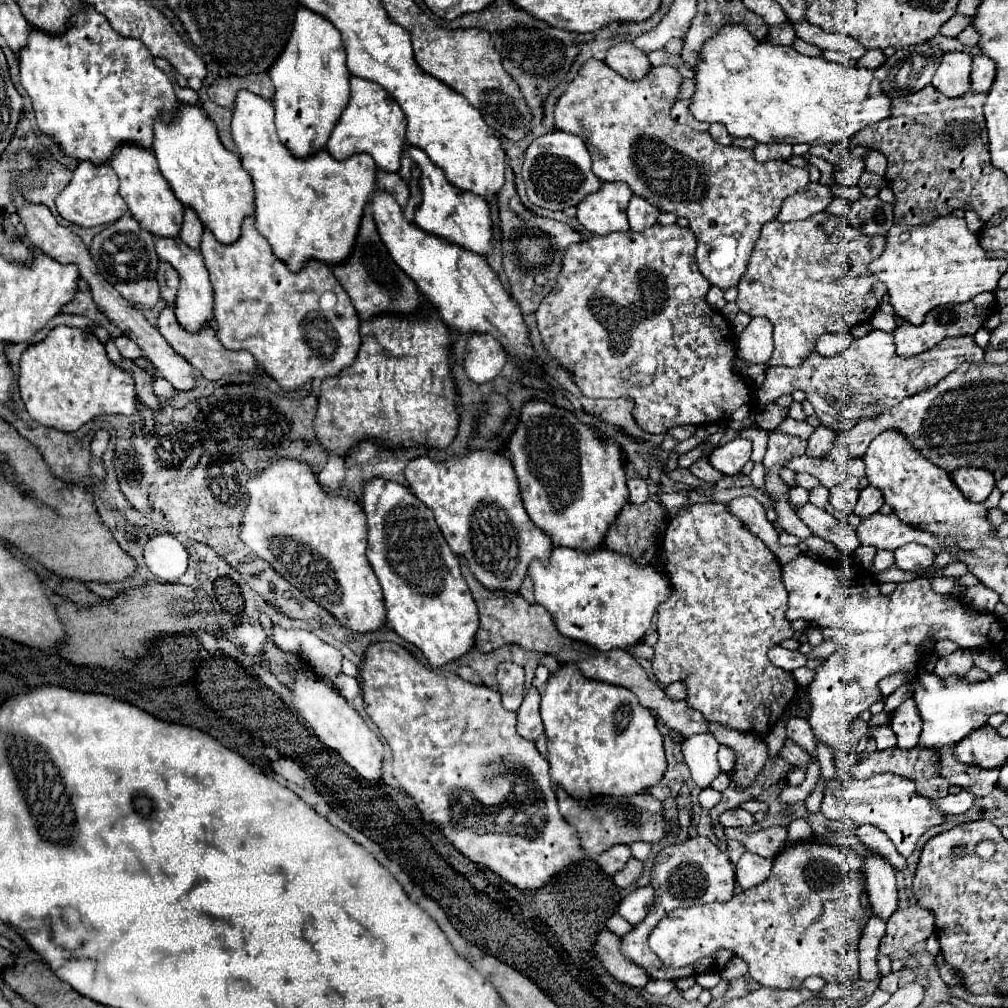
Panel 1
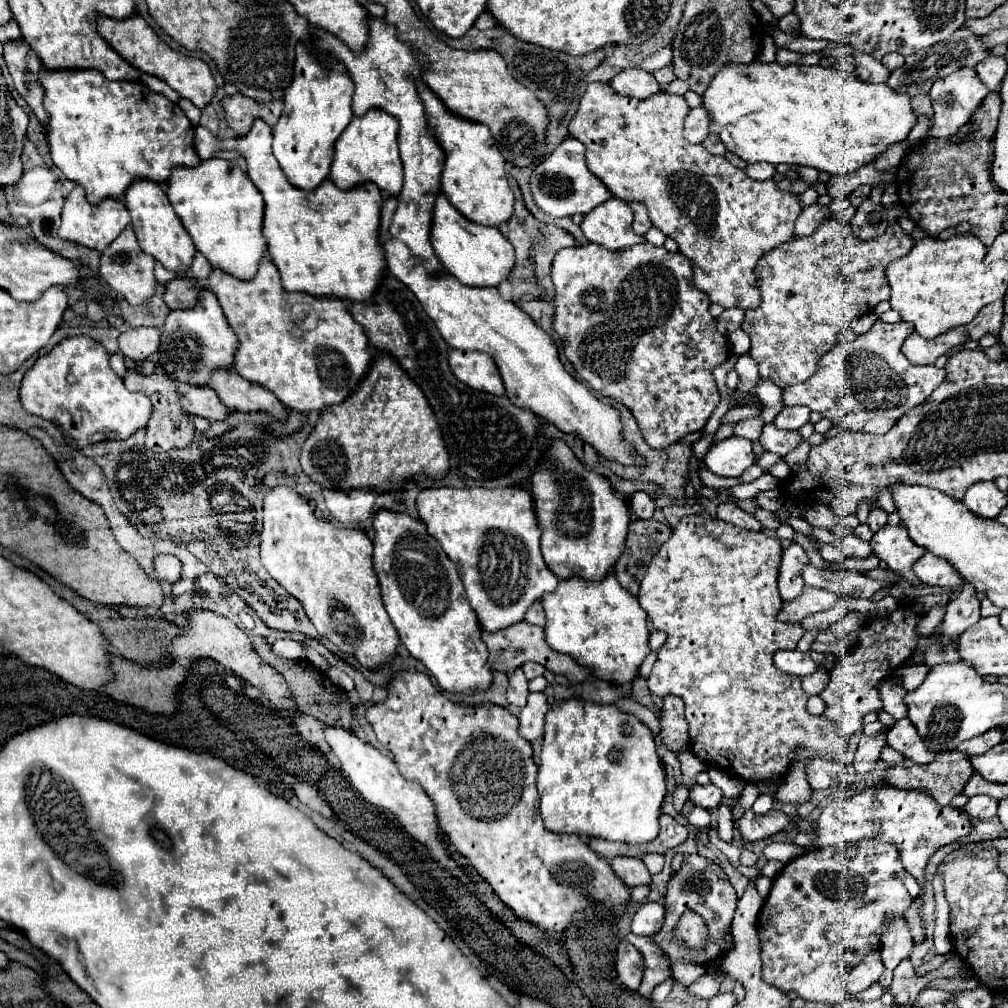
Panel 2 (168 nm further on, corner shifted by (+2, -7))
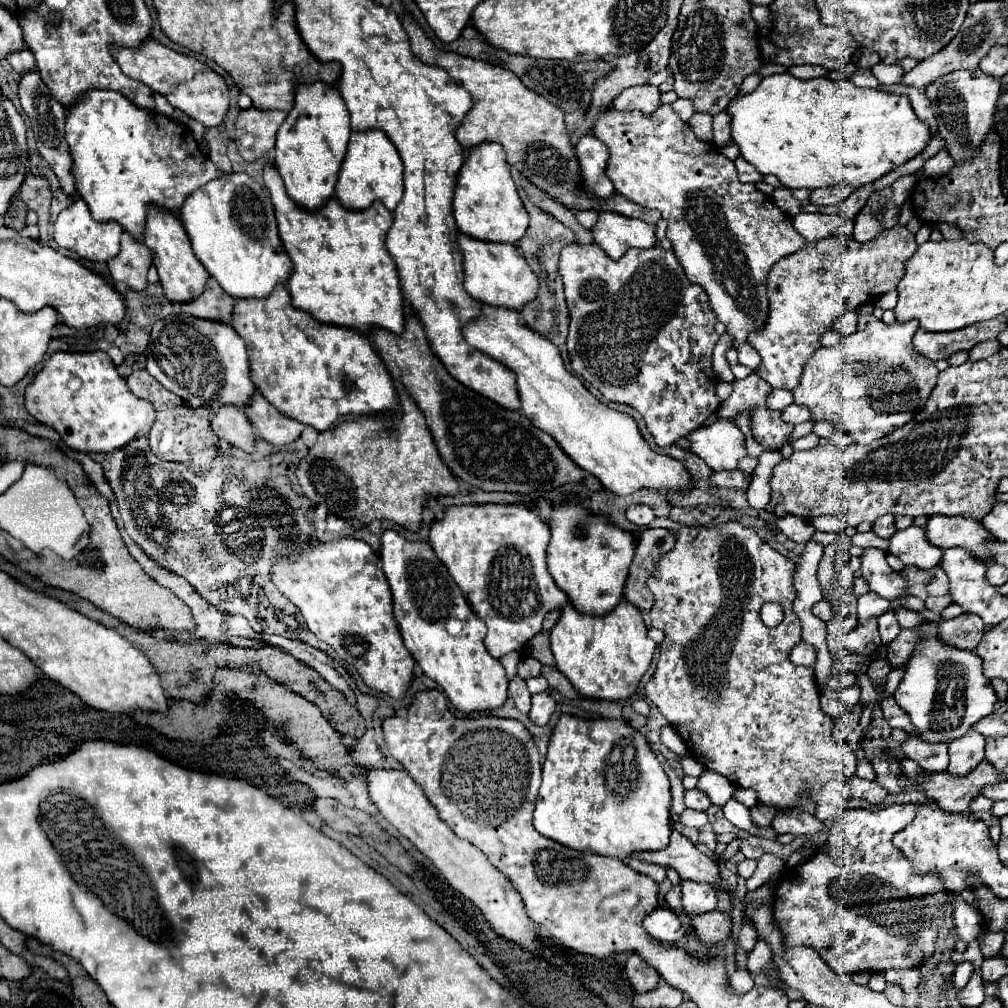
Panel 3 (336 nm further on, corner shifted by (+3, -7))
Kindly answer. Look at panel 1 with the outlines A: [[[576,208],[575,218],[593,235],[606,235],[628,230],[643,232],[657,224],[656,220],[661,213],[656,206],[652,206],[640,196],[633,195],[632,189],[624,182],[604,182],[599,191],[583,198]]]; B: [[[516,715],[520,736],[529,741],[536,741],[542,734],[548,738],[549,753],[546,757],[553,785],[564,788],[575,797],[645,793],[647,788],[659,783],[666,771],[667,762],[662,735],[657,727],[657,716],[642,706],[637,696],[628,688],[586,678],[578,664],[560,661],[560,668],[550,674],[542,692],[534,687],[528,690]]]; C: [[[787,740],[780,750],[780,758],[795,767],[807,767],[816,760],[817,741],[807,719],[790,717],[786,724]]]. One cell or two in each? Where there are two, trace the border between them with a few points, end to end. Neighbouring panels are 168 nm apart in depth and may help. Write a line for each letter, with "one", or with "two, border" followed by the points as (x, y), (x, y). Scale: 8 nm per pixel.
A: two, border (632, 194), (625, 210), (630, 229)
B: two, border (542, 692), (540, 694), (540, 716), (545, 733)
C: two, border (788, 739), (799, 745), (813, 759)

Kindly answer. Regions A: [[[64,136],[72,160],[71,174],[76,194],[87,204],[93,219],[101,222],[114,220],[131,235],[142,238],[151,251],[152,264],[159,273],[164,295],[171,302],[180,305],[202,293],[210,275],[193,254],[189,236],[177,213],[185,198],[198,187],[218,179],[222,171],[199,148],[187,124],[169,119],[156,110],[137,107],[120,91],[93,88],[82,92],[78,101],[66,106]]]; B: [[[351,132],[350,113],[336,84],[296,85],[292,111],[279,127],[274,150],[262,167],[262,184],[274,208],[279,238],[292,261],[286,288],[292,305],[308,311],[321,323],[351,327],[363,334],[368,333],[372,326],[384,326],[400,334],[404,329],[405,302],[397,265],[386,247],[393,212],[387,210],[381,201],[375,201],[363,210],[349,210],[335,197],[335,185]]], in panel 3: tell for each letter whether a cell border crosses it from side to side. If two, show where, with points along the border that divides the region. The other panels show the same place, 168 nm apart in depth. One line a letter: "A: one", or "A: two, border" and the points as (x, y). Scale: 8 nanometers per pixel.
A: two, border (176, 213), (164, 206), (151, 203), (146, 208), (142, 237)
B: two, border (270, 158), (276, 166), (286, 193), (300, 206), (314, 209), (334, 196)

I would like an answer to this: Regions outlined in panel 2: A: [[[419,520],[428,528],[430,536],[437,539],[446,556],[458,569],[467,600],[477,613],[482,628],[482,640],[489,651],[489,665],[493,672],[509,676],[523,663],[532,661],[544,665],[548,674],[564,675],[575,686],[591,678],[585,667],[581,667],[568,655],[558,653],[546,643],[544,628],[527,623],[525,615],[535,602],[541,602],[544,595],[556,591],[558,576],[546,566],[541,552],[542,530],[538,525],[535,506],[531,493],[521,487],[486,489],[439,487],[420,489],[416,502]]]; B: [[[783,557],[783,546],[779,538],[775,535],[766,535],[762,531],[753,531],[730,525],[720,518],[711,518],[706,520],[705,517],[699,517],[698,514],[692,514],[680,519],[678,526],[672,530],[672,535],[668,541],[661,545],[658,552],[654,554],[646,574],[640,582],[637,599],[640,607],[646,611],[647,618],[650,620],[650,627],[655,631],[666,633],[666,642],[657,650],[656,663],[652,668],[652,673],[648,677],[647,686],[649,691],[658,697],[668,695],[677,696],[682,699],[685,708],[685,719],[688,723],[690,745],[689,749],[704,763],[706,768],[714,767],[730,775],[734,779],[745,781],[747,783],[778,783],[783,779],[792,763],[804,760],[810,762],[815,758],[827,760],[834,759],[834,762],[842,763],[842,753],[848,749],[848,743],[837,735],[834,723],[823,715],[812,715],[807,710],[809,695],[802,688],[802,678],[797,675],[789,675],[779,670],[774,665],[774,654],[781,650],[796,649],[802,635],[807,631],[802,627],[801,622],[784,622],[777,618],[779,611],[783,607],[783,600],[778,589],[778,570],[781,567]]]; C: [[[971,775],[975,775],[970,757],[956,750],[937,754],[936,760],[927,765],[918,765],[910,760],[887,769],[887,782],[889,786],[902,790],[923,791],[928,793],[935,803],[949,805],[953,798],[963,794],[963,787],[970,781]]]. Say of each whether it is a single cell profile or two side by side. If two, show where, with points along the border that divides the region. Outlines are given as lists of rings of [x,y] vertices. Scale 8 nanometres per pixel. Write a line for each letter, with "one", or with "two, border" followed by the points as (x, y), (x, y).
A: two, border (525, 620), (495, 631), (482, 629)
B: one
C: one

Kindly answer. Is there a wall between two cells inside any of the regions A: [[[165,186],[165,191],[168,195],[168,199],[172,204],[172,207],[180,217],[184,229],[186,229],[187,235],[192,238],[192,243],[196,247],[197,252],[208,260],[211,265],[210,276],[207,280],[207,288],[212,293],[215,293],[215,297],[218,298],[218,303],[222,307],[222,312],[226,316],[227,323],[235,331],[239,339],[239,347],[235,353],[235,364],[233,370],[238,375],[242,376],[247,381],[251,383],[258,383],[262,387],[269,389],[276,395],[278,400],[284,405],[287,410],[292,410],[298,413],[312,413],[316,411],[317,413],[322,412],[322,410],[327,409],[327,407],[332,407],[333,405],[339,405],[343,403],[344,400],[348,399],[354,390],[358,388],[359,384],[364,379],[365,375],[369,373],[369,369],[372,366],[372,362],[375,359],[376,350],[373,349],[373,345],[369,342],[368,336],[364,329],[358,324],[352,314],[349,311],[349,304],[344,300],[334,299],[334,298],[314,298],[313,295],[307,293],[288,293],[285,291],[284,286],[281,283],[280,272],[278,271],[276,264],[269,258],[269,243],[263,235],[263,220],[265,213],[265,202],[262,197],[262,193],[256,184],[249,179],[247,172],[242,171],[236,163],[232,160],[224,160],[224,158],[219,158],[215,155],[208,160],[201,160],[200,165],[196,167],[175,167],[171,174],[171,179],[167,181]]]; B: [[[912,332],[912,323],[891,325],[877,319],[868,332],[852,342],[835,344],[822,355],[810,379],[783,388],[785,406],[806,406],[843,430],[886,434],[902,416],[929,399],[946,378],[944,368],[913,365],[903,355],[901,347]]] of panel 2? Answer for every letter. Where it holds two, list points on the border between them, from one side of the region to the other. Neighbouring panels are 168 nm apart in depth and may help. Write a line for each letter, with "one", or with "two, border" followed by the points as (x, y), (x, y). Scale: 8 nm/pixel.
A: two, border (267, 257), (259, 262), (257, 271), (248, 280), (241, 280), (219, 269), (213, 269)
B: one

